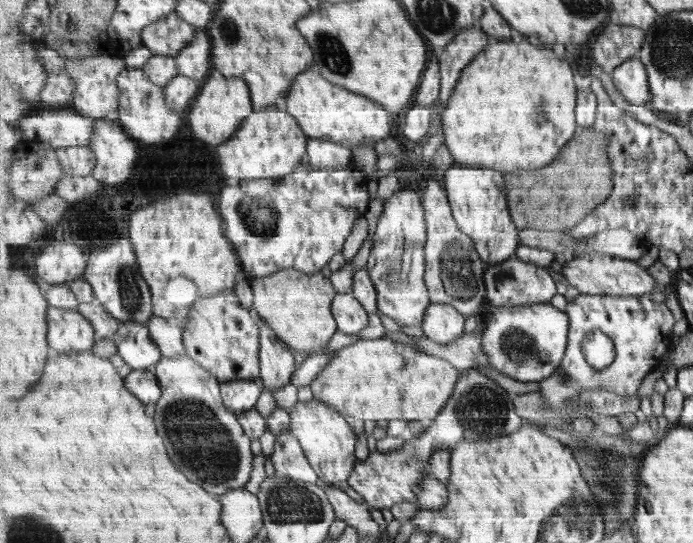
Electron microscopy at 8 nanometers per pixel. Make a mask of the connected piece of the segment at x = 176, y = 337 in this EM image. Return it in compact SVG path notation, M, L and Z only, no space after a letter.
M153 315L148 327L163 357L175 358L187 354L187 347L183 343L183 329L175 321Z

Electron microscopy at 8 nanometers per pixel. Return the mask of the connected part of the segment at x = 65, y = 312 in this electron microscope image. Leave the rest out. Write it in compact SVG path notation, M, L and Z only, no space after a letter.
M49 307L48 338L55 353L72 354L90 351L96 330L80 310Z

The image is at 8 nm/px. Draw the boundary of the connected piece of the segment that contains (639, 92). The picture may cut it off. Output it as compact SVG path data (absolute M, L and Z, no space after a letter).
M639 57L618 66L612 74L612 82L630 104L645 106L652 97L648 69Z

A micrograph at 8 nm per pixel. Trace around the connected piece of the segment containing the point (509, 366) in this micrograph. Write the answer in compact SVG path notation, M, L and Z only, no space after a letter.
M533 303L512 307L489 306L482 315L481 322L485 330L483 348L485 348L485 354L489 354L489 364L504 375L521 382L540 383L553 376L554 372L562 366L568 350L569 331L572 330L572 325L569 324L569 314L566 311L558 310L550 303Z

